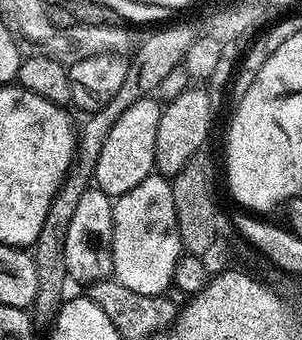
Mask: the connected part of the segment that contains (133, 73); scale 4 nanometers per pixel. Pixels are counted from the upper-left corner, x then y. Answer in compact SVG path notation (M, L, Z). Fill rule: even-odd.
M186 21L173 23L170 27L162 26L153 29L149 36L137 47L137 52L129 59L127 77L123 77L123 85L115 92L115 97L103 105L103 109L92 112L85 124L80 124L77 137L77 151L73 154L73 163L69 167L69 174L61 183L61 188L55 193L51 201L51 209L47 209L47 217L43 217L43 229L39 229L39 237L31 248L35 271L38 273L38 292L35 293L31 306L31 318L34 324L52 324L61 310L63 300L66 298L65 283L67 284L67 265L65 264L65 242L67 229L71 226L71 216L79 206L83 193L90 190L91 180L95 173L95 165L99 165L99 153L103 153L103 145L107 142L107 133L119 121L119 113L124 113L135 101L150 98L156 92L159 81L171 73L171 69L182 66L185 54L190 48L192 31ZM161 30L162 31L157 31Z

